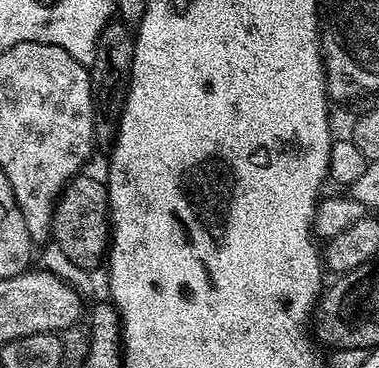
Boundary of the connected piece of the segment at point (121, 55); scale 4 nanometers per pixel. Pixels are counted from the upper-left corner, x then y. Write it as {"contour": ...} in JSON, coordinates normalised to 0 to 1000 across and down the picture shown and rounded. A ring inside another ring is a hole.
{"contour":[[[301,49],[280,65],[261,92],[261,114],[251,125],[251,158],[232,177],[245,247],[245,288],[251,323],[245,332],[245,375],[259,394],[296,394],[309,342],[319,332],[325,288],[340,253],[340,215],[351,198],[351,114],[356,87],[343,68]]]}

